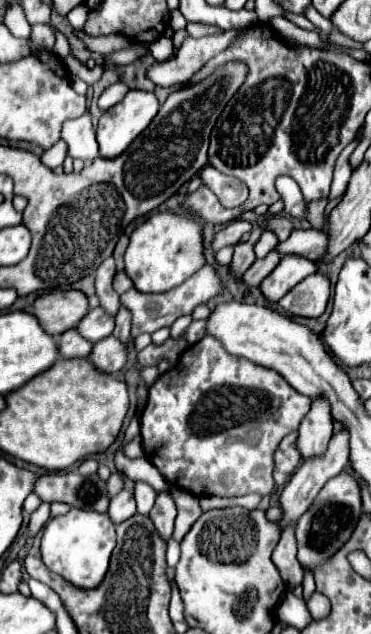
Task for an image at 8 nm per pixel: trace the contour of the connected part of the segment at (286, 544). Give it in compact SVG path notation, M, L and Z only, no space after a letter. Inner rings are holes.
M285 527L281 533L281 541L273 551L273 563L277 565L283 581L289 587L297 587L303 581L303 567L297 561L297 545L295 545L295 527Z

